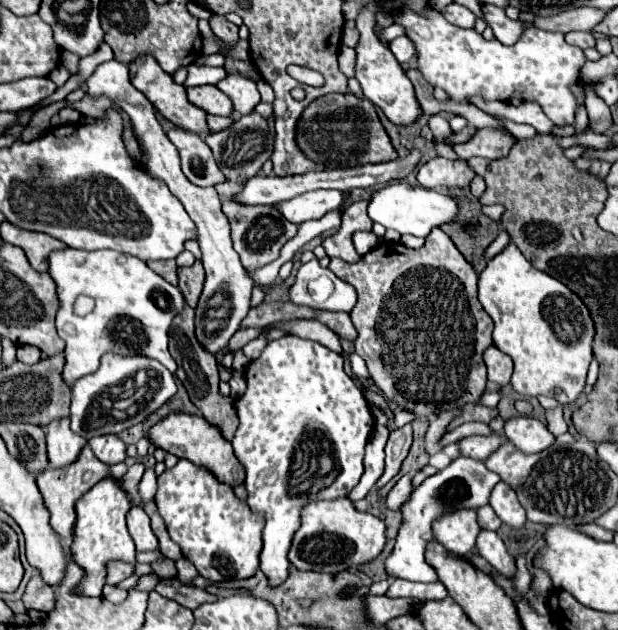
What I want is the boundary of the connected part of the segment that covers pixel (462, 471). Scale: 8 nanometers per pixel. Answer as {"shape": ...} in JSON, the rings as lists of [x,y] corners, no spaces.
{"shape":[[[456,458],[452,460],[444,470],[428,476],[420,486],[416,486],[410,494],[410,498],[402,504],[402,524],[396,536],[396,546],[392,554],[386,560],[386,572],[394,578],[412,580],[412,582],[436,582],[438,574],[436,570],[426,562],[426,548],[430,544],[432,536],[432,522],[438,520],[444,514],[456,512],[464,508],[480,508],[488,504],[488,498],[494,486],[500,481],[500,477],[490,472],[484,462],[470,460],[470,458]]]}

